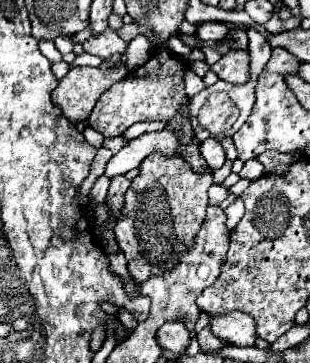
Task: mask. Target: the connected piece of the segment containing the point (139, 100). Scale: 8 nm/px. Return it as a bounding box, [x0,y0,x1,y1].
[88,46,192,142]

